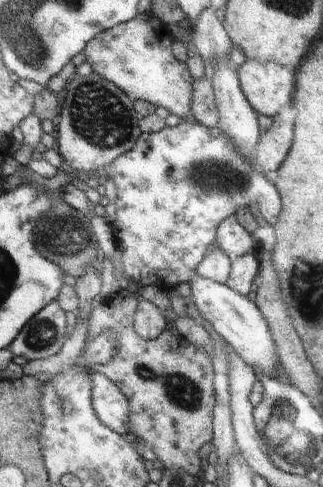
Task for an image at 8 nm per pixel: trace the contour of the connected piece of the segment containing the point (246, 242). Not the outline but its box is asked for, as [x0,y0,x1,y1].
[216,216,257,263]

